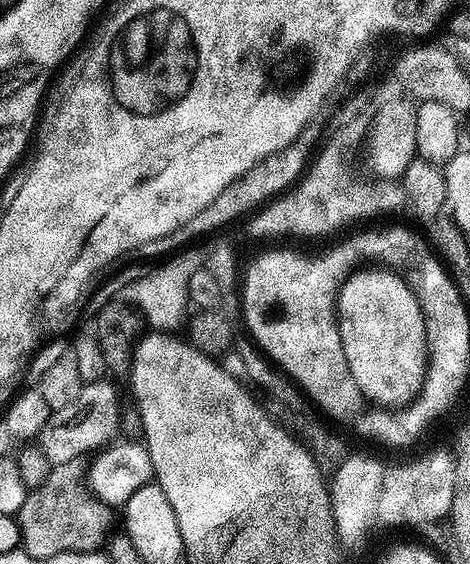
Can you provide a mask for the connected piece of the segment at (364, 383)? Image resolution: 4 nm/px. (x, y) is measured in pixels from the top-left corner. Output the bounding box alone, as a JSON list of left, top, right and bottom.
[336,270,428,409]

